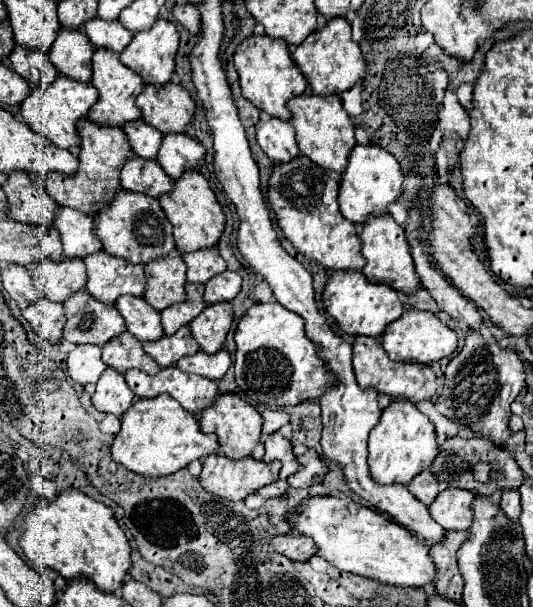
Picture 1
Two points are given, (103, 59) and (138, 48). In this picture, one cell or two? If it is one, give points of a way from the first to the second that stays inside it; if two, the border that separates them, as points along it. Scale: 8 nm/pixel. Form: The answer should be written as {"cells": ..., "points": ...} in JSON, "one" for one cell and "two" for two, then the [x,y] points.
{"cells":"two","points":[[119,53],[120,62],[122,62],[124,66],[128,66],[129,69],[132,69],[133,73],[139,74],[144,79],[145,84]]}

